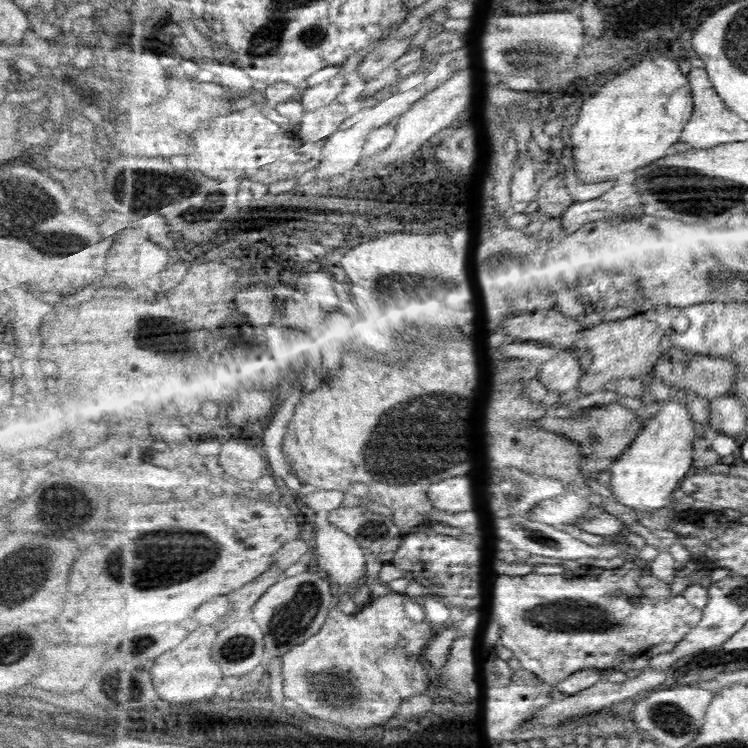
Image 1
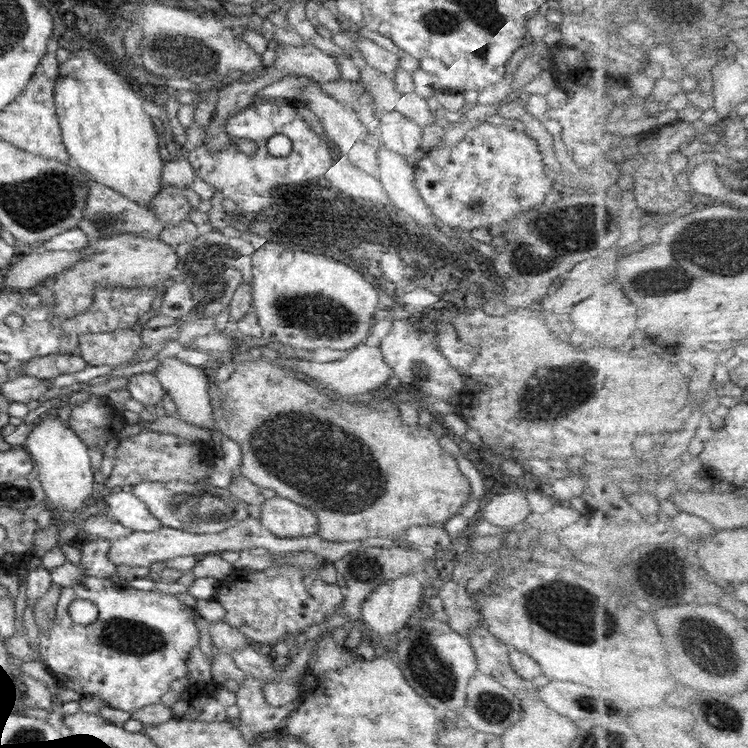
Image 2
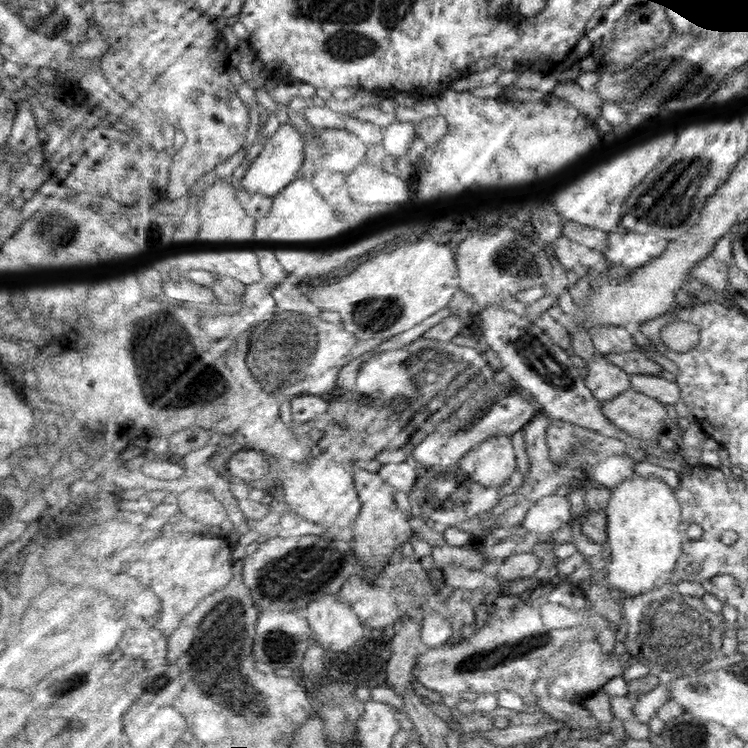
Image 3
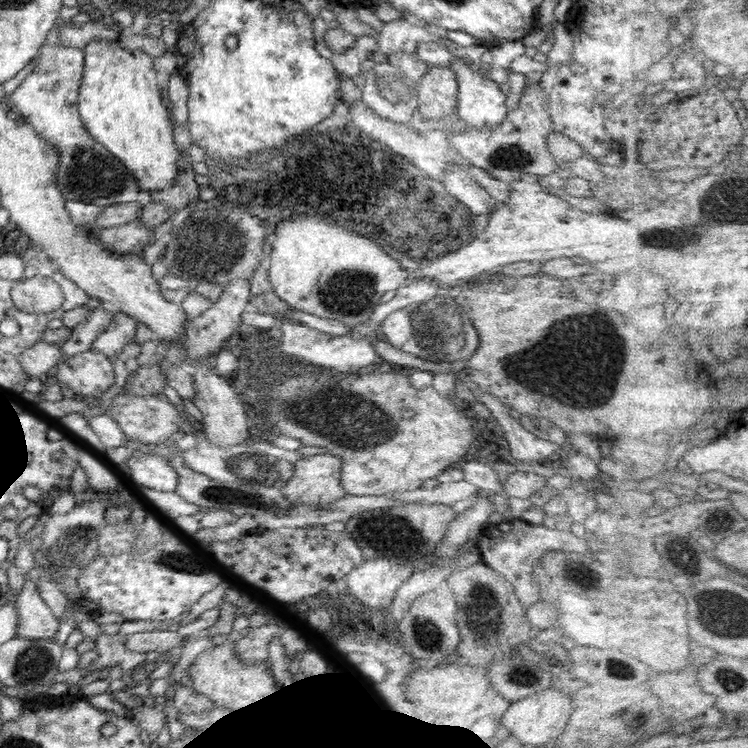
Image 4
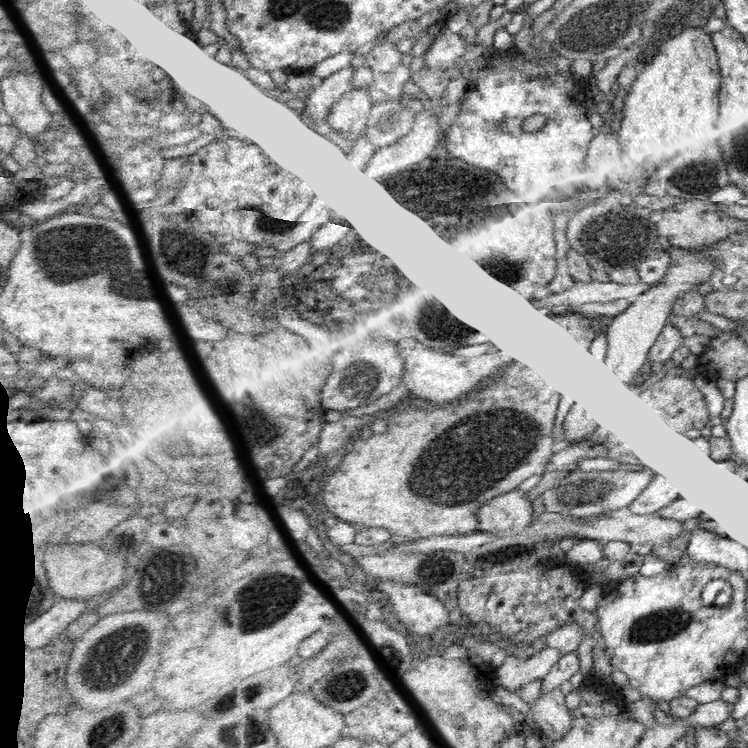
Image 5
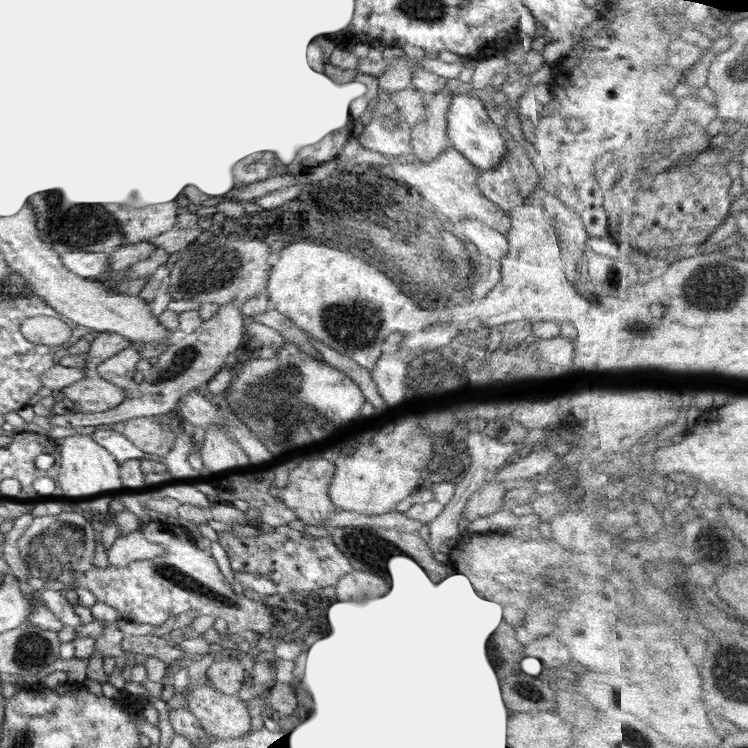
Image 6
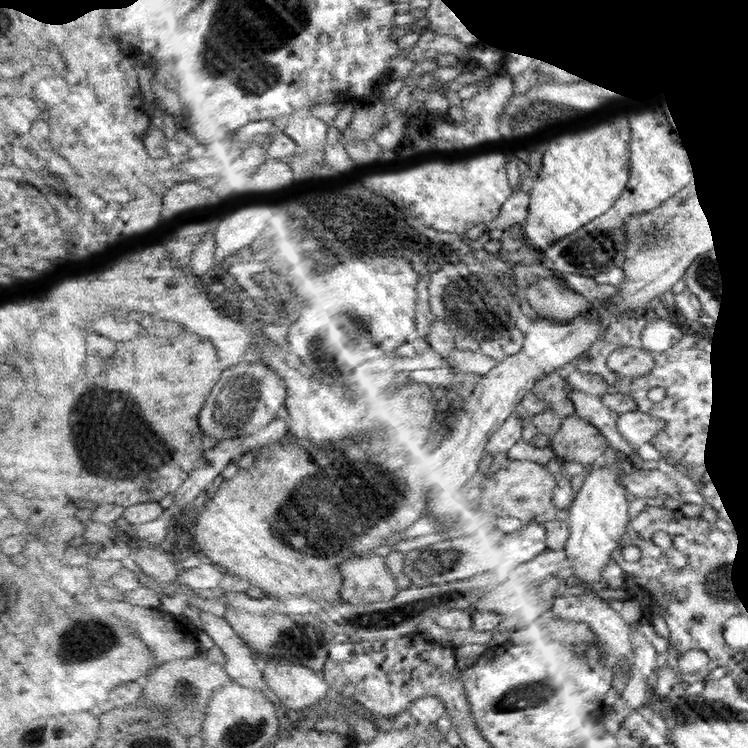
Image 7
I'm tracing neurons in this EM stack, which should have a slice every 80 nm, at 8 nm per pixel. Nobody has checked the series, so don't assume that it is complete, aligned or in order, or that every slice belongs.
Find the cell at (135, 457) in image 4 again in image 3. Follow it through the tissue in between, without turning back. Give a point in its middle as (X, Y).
(551, 514)

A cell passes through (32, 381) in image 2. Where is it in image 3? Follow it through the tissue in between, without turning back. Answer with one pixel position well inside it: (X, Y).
(667, 392)

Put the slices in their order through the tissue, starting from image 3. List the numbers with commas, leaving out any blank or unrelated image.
3, 6, 4, 7, 5, 2, 1

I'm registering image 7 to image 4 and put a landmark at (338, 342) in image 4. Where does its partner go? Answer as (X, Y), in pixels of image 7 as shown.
(338, 414)

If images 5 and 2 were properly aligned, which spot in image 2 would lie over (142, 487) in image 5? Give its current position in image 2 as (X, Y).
(679, 485)

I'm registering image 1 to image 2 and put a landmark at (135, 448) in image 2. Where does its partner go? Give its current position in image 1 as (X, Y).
(555, 448)

